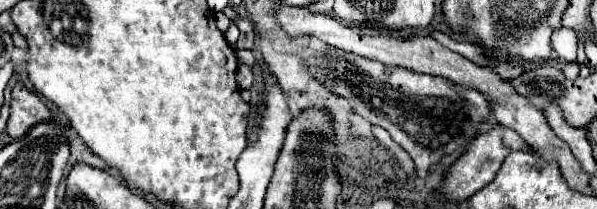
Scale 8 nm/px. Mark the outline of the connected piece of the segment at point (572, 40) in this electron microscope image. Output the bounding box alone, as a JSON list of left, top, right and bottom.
[552,30,578,62]

